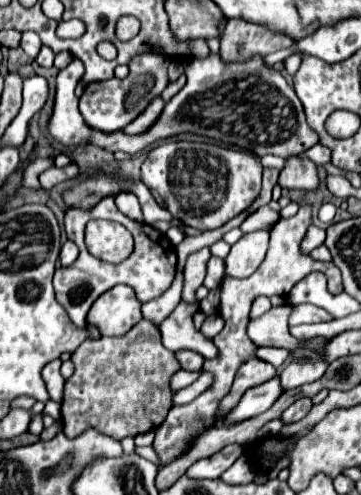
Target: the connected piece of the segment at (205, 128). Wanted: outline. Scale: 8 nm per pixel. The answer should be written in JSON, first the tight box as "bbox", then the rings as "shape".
{"bbox":[47,53,319,157],"shape":[[[209,53],[205,59],[189,59],[185,63],[185,87],[165,103],[165,109],[157,121],[139,135],[127,135],[125,131],[99,133],[99,129],[91,129],[83,121],[77,107],[75,75],[83,75],[83,63],[77,57],[57,75],[55,105],[47,123],[49,135],[65,145],[65,149],[95,145],[111,153],[125,151],[135,155],[159,139],[167,139],[179,133],[195,133],[215,139],[225,147],[249,151],[257,157],[269,153],[291,157],[307,151],[319,141],[317,133],[307,125],[303,105],[293,87],[289,87],[279,71],[267,67],[261,57],[251,57],[245,63],[221,63],[221,57],[215,53]]]}

